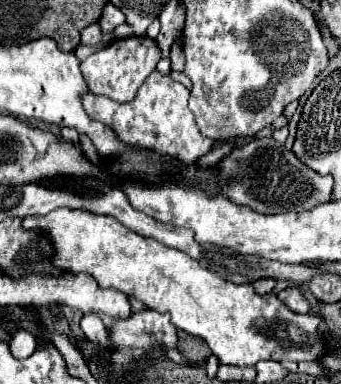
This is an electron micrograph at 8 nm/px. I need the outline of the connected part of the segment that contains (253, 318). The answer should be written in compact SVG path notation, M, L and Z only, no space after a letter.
M56 209L48 213L46 217L24 217L22 219L24 227L34 227L42 229L48 233L48 237L54 241L56 255L54 263L60 269L66 269L74 275L78 273L88 273L96 279L98 287L102 289L118 289L128 297L134 297L142 301L146 307L158 311L158 313L170 313L172 323L178 329L184 329L190 335L202 337L210 351L220 359L224 365L236 365L236 367L252 367L258 361L314 361L322 355L324 345L320 339L318 323L320 317L306 313L306 315L296 315L286 305L274 295L258 295L252 285L236 285L232 281L226 281L212 271L204 269L188 257L184 251L166 247L164 243L152 239L152 237L142 237L134 231L130 231L126 225L122 225L118 219L110 215L96 215L84 209Z

